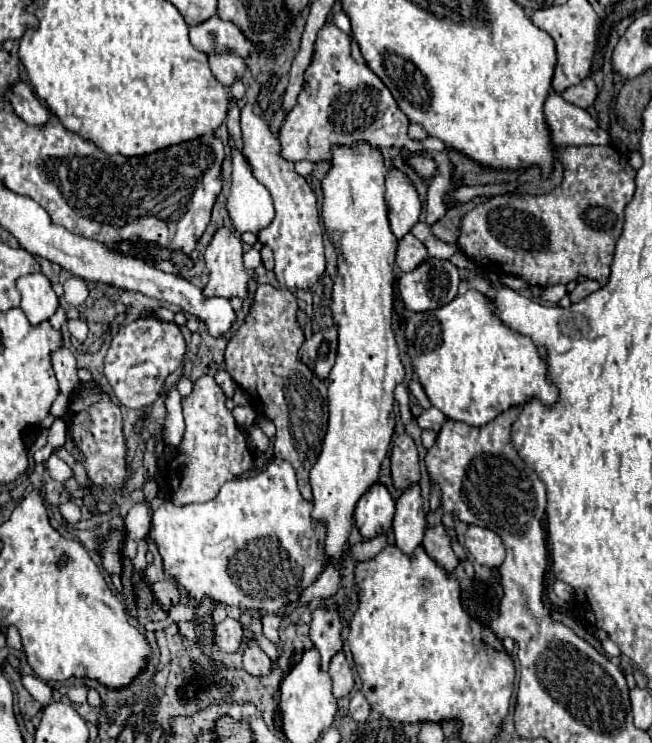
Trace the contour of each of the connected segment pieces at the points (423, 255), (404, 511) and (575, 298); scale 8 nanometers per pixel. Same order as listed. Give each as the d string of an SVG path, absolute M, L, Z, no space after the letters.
M408 233L402 241L398 241L398 253L396 253L396 265L400 271L414 271L418 263L424 263L430 259L424 243L420 243L412 233Z
M410 487L406 489L398 503L396 503L396 513L394 513L394 537L396 537L396 547L404 555L412 555L416 547L422 545L422 537L426 533L428 521L426 521L426 511L422 509L422 497L420 497L420 487Z
M588 279L588 281L582 281L582 283L578 283L578 285L576 285L576 287L570 291L570 301L572 301L572 303L578 303L578 301L582 301L586 295L594 293L598 287L600 287L600 285L598 285L596 281L592 281L592 279Z

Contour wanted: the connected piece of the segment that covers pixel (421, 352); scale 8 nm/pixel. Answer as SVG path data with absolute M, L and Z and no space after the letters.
M468 289L464 295L458 295L454 301L440 309L408 315L404 335L408 355L416 367L420 385L424 387L430 403L452 421L462 421L470 427L484 427L502 411L508 411L516 405L524 407L530 399L538 399L546 407L554 407L558 401L558 385L548 379L548 367L540 357L536 343L528 335L522 335L504 325L498 317L496 303L480 291Z

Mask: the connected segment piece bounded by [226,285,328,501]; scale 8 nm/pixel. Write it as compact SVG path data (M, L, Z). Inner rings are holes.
M260 285L254 293L250 313L232 335L226 347L226 371L250 397L256 413L268 417L276 425L274 457L286 459L298 477L300 493L306 501L312 499L308 473L314 465L328 425L328 387L310 365L302 363L298 349L304 343L304 333L296 321L298 303L288 289Z

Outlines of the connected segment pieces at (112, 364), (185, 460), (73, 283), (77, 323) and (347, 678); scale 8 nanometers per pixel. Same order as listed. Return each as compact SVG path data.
M144 317L124 325L112 339L104 363L104 375L122 405L142 409L144 405L154 403L164 387L164 379L180 367L184 351L186 343L176 323L162 323L156 317Z
M202 375L194 383L192 393L182 399L186 431L184 431L184 437L182 437L180 445L176 447L178 453L170 463L170 487L172 487L172 503L174 505L182 507L182 505L190 505L190 503L210 501L218 495L222 483L254 471L254 459L252 459L252 453L248 449L248 435L242 427L236 425L230 409L224 405L224 399L226 399L224 391L216 385L214 377L210 377L210 375Z
M70 277L64 281L64 301L72 307L78 307L86 301L88 297L88 287L86 287L86 281L84 279L78 279L78 277Z
M72 319L68 321L68 331L74 339L78 339L78 343L84 343L88 337L88 325L84 319Z
M344 651L336 653L332 663L330 663L330 679L332 679L332 693L336 697L346 697L352 687L354 687L354 675L352 675L352 669L350 669L350 663L346 661L346 655Z

